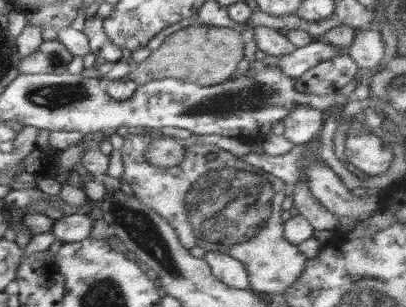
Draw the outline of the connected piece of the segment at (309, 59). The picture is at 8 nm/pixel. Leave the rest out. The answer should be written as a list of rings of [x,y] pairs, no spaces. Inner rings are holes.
[[[311,42],[308,45],[297,47],[291,54],[275,57],[266,55],[262,63],[266,66],[280,68],[289,78],[299,78],[304,72],[316,64],[329,60],[333,56],[347,54],[348,48],[338,48],[326,42]]]

